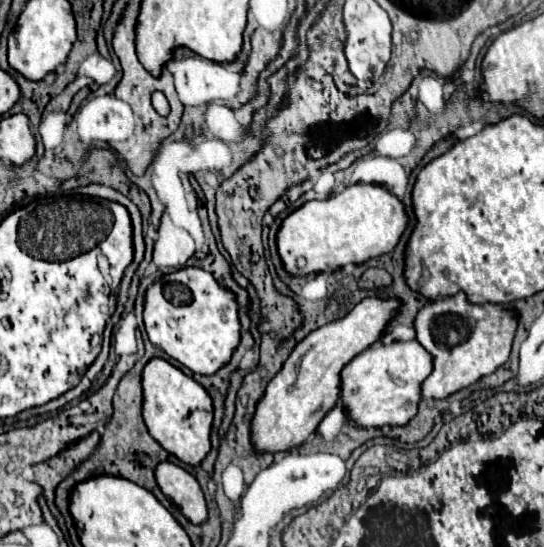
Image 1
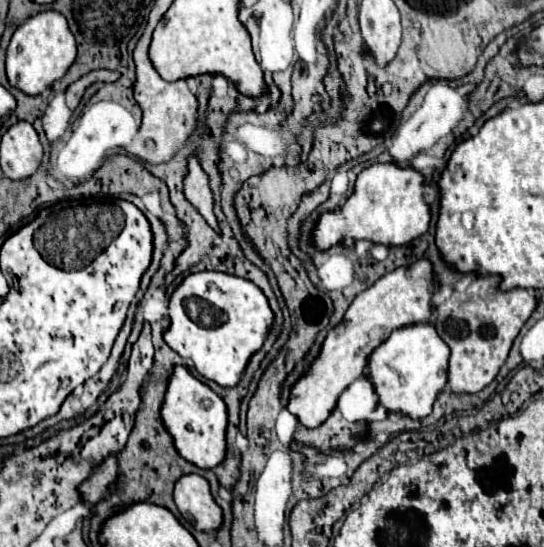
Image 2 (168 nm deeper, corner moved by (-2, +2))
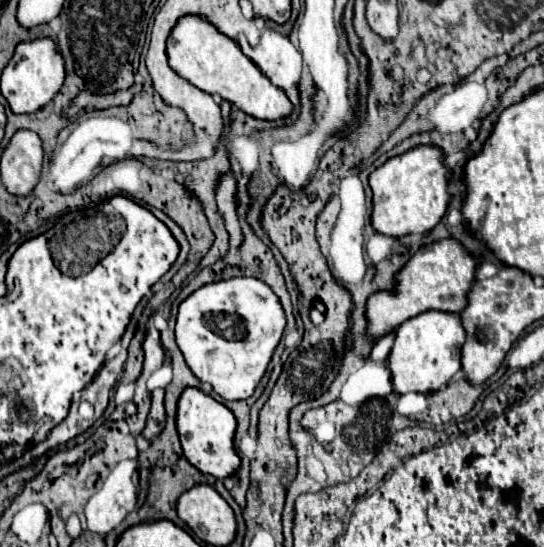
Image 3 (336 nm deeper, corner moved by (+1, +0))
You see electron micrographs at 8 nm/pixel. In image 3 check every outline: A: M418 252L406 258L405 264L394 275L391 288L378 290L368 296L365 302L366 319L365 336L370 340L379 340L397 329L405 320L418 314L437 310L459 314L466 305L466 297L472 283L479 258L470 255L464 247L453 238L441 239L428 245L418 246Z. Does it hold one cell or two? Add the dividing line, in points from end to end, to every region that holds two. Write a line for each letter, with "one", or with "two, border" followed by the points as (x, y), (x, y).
A: one

